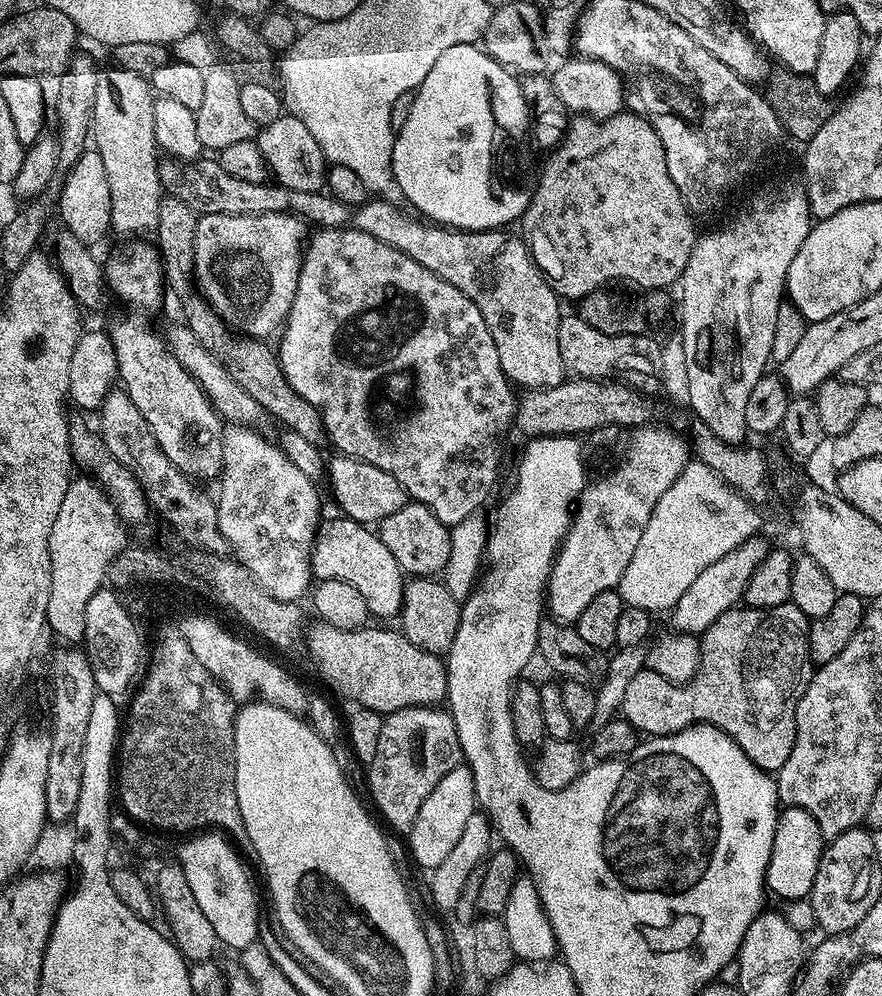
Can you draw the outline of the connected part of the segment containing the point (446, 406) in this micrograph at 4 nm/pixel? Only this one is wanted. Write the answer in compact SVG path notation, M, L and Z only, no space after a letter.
M351 226L322 228L313 233L303 245L294 302L279 333L278 361L286 382L320 412L327 439L332 439L337 453L370 462L370 466L378 466L378 470L394 474L394 478L398 478L401 486L408 491L409 497L415 503L426 505L436 515L438 522L451 526L462 522L462 518L477 515L496 484L500 439L507 434L508 427L513 427L518 403L517 393L512 393L513 385L502 370L502 362L498 362L498 346L494 346L494 338L490 338L486 318L482 318L478 306L474 306L474 302L470 302L462 290L450 286L450 282L438 278L438 274L426 270L426 266L414 262L414 258L402 254L402 250L394 250L394 246L386 246L386 242L378 242L378 238L370 234L359 232Z

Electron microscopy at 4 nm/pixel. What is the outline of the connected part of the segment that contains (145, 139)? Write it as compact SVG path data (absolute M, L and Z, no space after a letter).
M115 66L99 73L90 140L94 151L102 154L106 182L110 182L111 231L124 236L120 238L151 233L158 222L162 189L154 138L154 93L145 77Z

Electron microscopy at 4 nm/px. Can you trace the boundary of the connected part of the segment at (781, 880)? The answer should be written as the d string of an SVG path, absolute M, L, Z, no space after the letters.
M785 807L776 817L774 840L770 850L768 869L764 875L767 891L781 896L784 902L811 897L814 878L818 874L820 855L824 853L826 837L818 830L818 822L801 808Z

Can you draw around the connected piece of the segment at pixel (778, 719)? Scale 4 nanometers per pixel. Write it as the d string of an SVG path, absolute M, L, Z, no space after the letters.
M791 602L773 604L769 608L732 608L699 637L700 665L686 686L651 674L636 677L626 697L627 720L636 727L637 733L649 737L669 736L686 730L691 724L713 724L730 737L763 772L779 772L782 766L786 766L790 750L794 750L796 707L806 686L812 681L814 665L808 646L809 623L808 617Z

